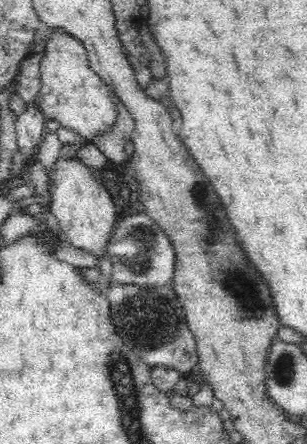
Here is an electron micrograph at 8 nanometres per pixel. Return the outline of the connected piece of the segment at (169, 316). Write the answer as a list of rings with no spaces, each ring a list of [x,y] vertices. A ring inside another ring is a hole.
[[[115,284],[106,293],[110,321],[119,338],[149,367],[165,366],[167,369],[189,373],[198,366],[196,342],[186,323],[186,315],[171,285]]]

